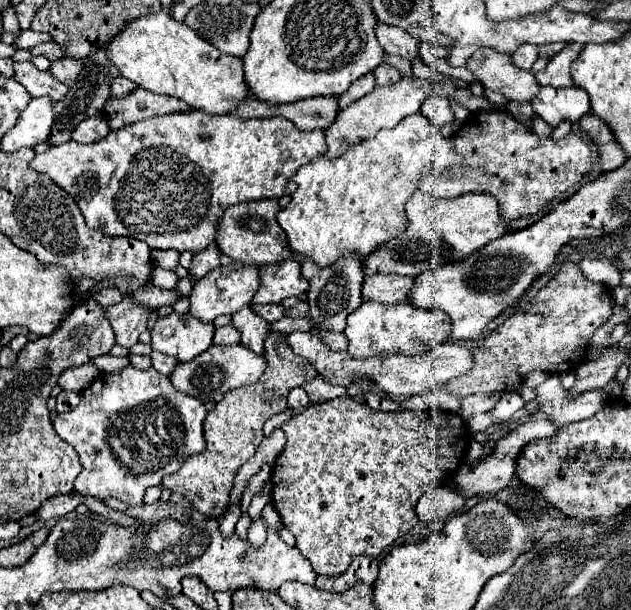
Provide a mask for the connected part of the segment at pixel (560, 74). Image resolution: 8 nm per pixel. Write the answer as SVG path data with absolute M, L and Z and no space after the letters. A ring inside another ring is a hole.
M582 43L566 45L560 53L556 53L550 59L548 67L536 75L538 83L540 85L554 85L554 87L568 87L568 85L572 85L574 81L570 79L570 65L572 65L572 61L578 57L578 53L582 49L584 49Z

